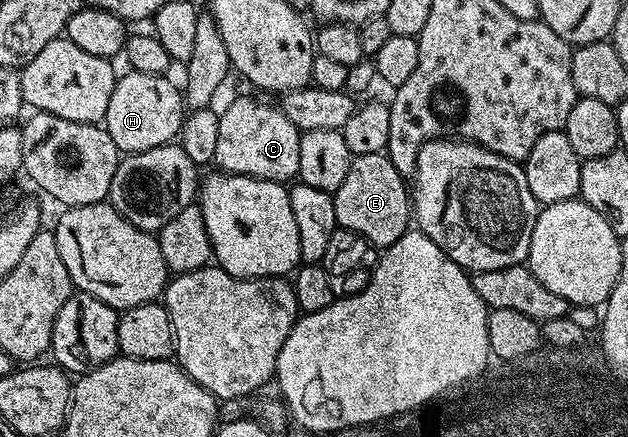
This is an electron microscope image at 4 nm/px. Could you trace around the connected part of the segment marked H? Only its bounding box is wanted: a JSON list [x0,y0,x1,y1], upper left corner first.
[105,69,185,155]

